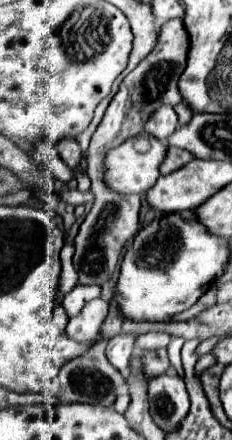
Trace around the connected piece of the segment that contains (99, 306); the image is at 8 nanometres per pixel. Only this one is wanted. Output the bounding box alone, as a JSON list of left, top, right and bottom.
[67,298,109,344]

